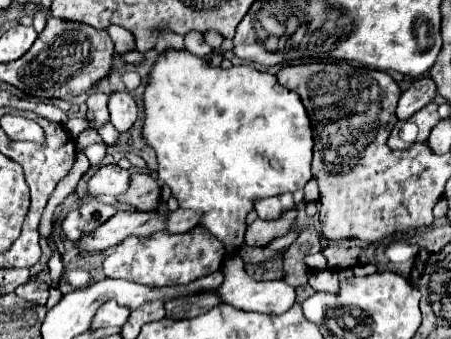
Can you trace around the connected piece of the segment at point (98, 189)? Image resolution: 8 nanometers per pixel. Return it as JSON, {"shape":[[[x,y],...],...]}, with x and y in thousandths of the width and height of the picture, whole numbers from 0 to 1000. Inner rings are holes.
{"shape":[[[233,487],[224,493],[197,534],[193,534],[193,563],[202,587],[251,587],[264,581],[268,569],[282,563],[286,552],[286,504],[268,499],[259,487]]]}

